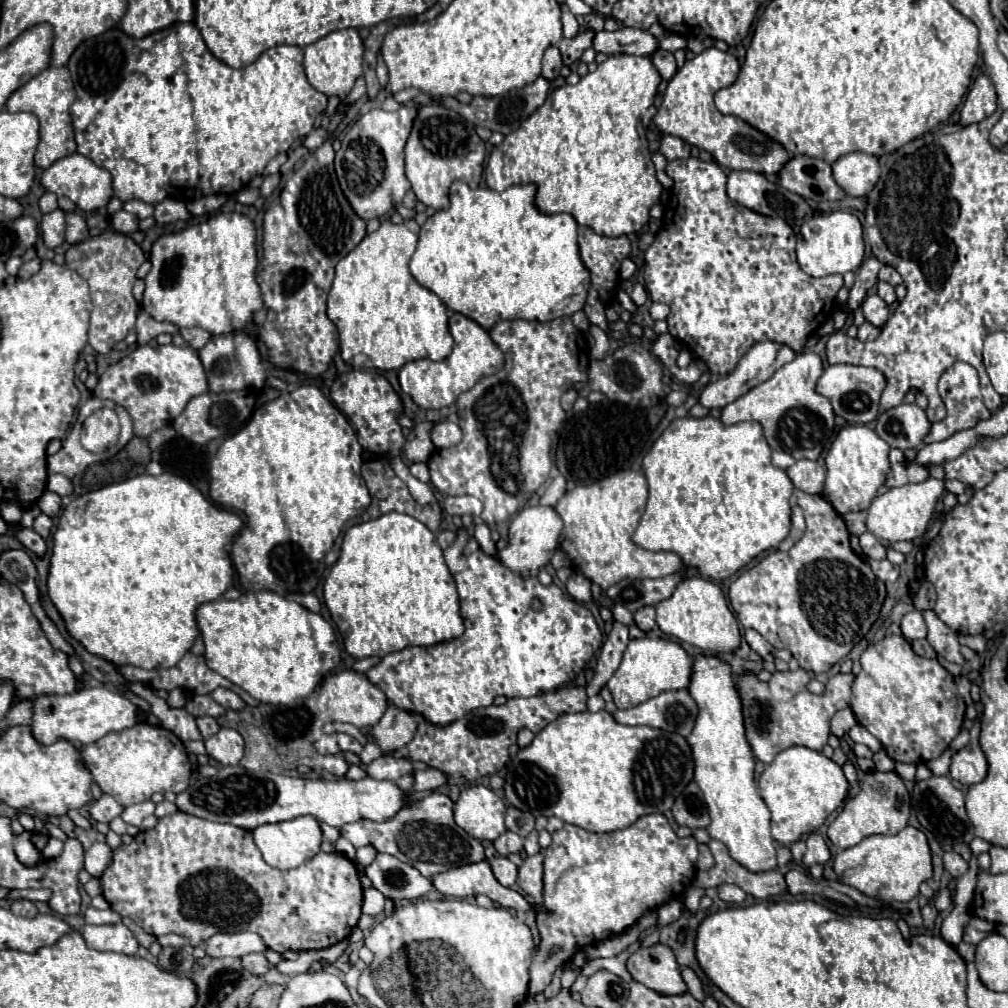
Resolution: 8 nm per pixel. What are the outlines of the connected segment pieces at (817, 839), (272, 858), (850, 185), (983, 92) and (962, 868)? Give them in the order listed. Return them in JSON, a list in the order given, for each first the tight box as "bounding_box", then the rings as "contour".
[{"bounding_box":[803,833,831,867],"contour":[[[811,833],[807,839],[805,839],[805,843],[807,843],[807,851],[805,851],[805,855],[803,855],[803,863],[807,865],[807,867],[811,867],[811,865],[815,865],[815,863],[827,863],[829,861],[829,857],[831,857],[831,853],[829,853],[829,847],[827,847],[827,843],[825,843],[825,839],[819,835],[819,833]]]},{"bounding_box":[253,817,323,871],"contour":[[[297,817],[291,821],[273,823],[273,825],[261,825],[253,829],[253,837],[255,837],[255,845],[263,853],[263,859],[271,867],[281,869],[281,871],[295,869],[309,857],[315,857],[321,851],[321,841],[323,841],[323,833],[315,817]]]},{"bounding_box":[831,153,879,197],"contour":[[[847,153],[845,157],[839,157],[831,167],[835,181],[851,197],[865,197],[879,181],[879,161],[869,153]]]},{"bounding_box":[960,75,997,125],"contour":[[[979,75],[973,85],[971,91],[967,93],[967,97],[962,104],[960,111],[960,124],[971,125],[983,121],[985,117],[993,115],[997,109],[997,93],[995,93],[995,85],[991,83],[989,77]]]},{"bounding_box":[943,853,969,877],"contour":[[[945,853],[945,855],[943,855],[943,865],[945,865],[945,869],[947,869],[953,877],[963,875],[963,873],[967,871],[967,867],[969,867],[969,865],[963,861],[963,857],[957,855],[957,853]]]}]

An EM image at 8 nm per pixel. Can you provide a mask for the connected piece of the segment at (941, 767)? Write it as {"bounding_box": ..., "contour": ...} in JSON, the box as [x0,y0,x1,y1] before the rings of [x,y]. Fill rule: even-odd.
{"bounding_box":[925,749,953,775],"contour":[[[947,749],[941,757],[937,757],[937,759],[933,759],[933,761],[927,761],[925,765],[929,767],[929,771],[931,771],[933,775],[947,775],[947,773],[949,773],[951,755],[953,755],[953,751],[951,751],[951,749]]]}

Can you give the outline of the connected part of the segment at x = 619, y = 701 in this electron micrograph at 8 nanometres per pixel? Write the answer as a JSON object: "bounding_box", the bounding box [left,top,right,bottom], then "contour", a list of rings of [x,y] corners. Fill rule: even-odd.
{"bounding_box":[607,637,693,709],"contour":[[[643,637],[643,639],[631,639],[619,669],[615,675],[609,679],[607,687],[613,695],[613,701],[617,709],[631,709],[639,703],[645,703],[651,697],[657,697],[663,691],[673,691],[673,689],[685,689],[691,683],[691,673],[693,673],[693,659],[685,653],[685,649],[665,637]]]}

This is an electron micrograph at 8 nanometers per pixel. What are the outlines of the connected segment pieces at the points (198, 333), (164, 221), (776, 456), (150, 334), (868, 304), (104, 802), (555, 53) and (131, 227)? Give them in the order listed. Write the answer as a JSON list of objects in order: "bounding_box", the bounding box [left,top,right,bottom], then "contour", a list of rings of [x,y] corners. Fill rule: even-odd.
[{"bounding_box":[179,327,211,349],"contour":[[[199,327],[181,329],[179,333],[181,333],[181,335],[183,335],[183,339],[185,339],[191,347],[195,347],[195,349],[201,349],[201,347],[211,339],[211,335],[209,335],[205,329],[199,329]]]},{"bounding_box":[153,197,191,225],"contour":[[[167,197],[155,205],[153,217],[155,217],[156,223],[159,225],[167,225],[183,219],[183,221],[189,221],[191,215],[187,211],[184,202]]]},{"bounding_box":[773,451,795,469],"contour":[[[773,451],[773,465],[781,467],[781,469],[789,469],[795,463],[795,459],[789,453],[783,451]]]},{"bounding_box":[137,309,179,345],"contour":[[[139,309],[139,317],[137,324],[137,345],[147,345],[151,339],[155,339],[161,333],[169,333],[174,335],[179,331],[179,327],[168,323],[158,322],[153,317],[149,317],[143,309]]]},{"bounding_box":[861,295,889,327],"contour":[[[879,295],[867,297],[863,301],[863,305],[861,305],[861,311],[863,311],[865,319],[869,323],[873,323],[875,327],[883,327],[885,321],[889,319],[889,307],[887,307],[887,303]]]},{"bounding_box":[89,793,123,823],"contour":[[[103,793],[101,799],[93,801],[91,807],[89,807],[91,819],[103,821],[103,823],[113,821],[113,819],[115,819],[117,815],[121,815],[121,813],[123,813],[123,805],[117,803],[117,801],[115,801],[111,795],[107,795],[107,793]]]},{"bounding_box":[541,47,563,81],"contour":[[[549,47],[549,49],[545,51],[545,55],[543,55],[543,73],[541,73],[541,75],[543,75],[547,81],[555,81],[555,79],[559,77],[561,65],[563,65],[563,61],[561,61],[559,49],[557,49],[557,47]]]},{"bounding_box":[111,209,139,235],"contour":[[[125,209],[117,211],[115,215],[111,215],[111,225],[117,233],[125,233],[125,235],[131,235],[137,231],[137,225],[139,225],[139,219],[137,215],[133,213],[127,213]]]}]

